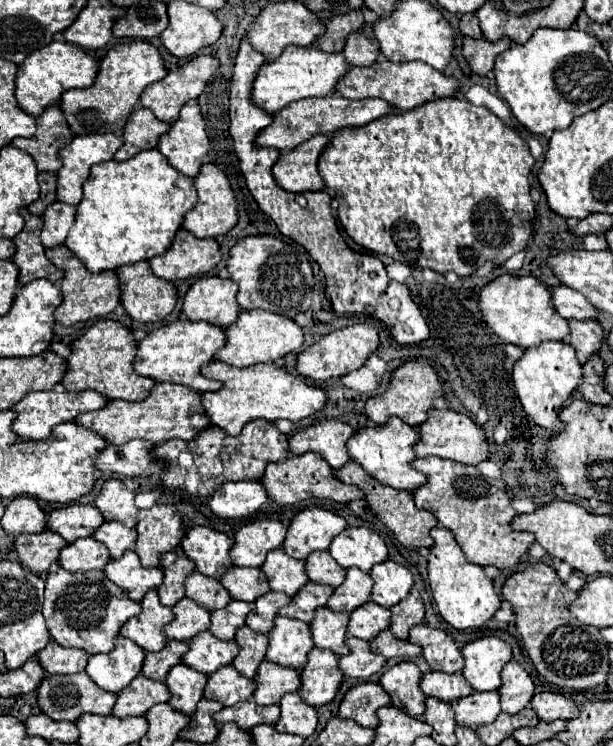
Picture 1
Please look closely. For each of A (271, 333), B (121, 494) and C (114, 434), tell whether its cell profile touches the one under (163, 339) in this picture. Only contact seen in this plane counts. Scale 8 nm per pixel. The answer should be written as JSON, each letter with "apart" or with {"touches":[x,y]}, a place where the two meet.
{"A":{"touches":[223,346]},"B":"apart","C":{"touches":[181,385]}}

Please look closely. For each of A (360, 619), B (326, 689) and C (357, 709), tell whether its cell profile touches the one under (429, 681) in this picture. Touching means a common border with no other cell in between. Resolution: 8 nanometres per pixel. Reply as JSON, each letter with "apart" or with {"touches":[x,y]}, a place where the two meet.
{"A":"apart","B":"apart","C":"apart"}

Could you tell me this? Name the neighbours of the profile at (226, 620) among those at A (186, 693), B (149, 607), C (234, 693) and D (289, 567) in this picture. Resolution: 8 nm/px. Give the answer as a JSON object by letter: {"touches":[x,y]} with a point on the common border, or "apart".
{"A":"apart","B":"apart","C":"apart","D":"apart"}

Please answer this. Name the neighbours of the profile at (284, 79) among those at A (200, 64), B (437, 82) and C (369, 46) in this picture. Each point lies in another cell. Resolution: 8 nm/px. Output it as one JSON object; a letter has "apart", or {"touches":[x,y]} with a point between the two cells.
{"A":"apart","B":{"touches":[341,79]},"C":{"touches":[346,59]}}

